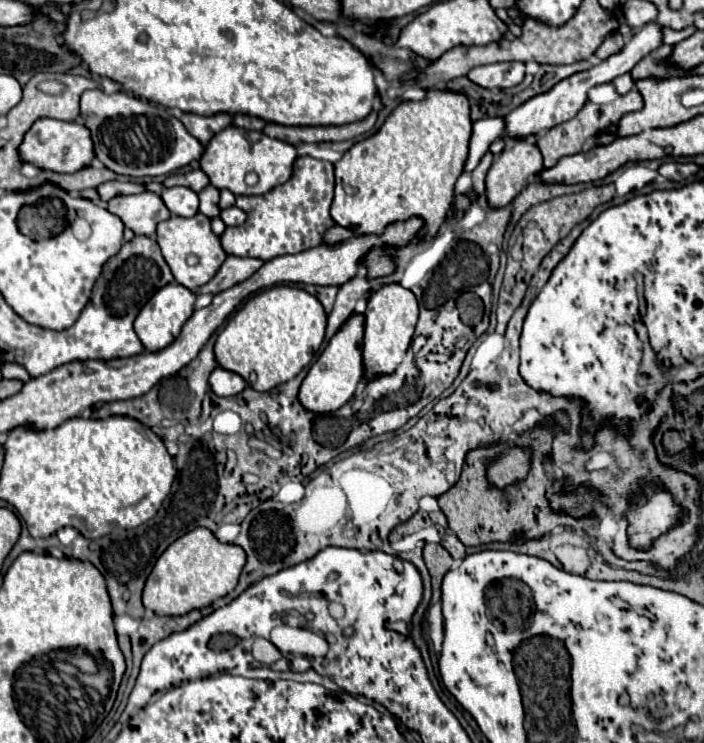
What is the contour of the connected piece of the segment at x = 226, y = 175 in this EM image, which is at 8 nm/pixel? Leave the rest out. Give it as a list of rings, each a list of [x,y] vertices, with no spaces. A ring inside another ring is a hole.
[[[229,125],[221,133],[217,133],[211,143],[205,145],[205,153],[201,157],[201,167],[207,173],[211,185],[217,189],[227,189],[233,195],[263,195],[277,185],[285,183],[293,175],[293,163],[297,159],[297,149],[291,143],[271,139],[261,131],[247,131],[235,125]],[[247,173],[257,173],[259,181],[255,187],[245,183]]]

